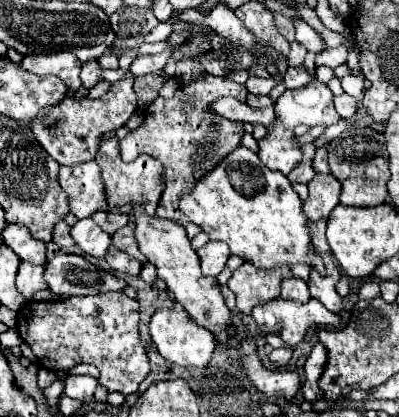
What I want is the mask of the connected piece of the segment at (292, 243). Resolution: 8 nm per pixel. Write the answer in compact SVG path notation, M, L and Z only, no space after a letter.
M242 145L196 181L192 193L180 199L180 209L192 223L200 225L212 241L224 241L232 255L240 255L256 267L272 269L278 265L306 263L318 267L320 273L324 271L320 267L322 259L310 253L310 235L306 229L306 215L302 213L302 201L288 177L262 165L258 155Z

